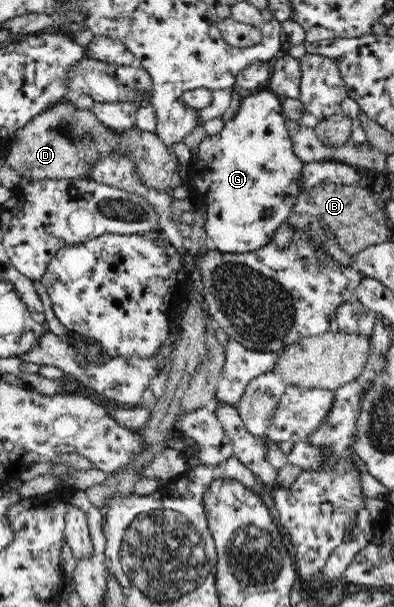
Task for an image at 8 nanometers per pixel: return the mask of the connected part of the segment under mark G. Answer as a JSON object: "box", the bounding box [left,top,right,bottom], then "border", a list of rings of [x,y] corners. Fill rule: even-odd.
{"box":[188,88,304,254],"border":[[[267,88],[242,97],[237,113],[224,124],[220,133],[204,138],[197,155],[188,163],[190,176],[207,185],[191,192],[198,206],[207,209],[205,230],[211,246],[220,254],[244,254],[267,247],[275,239],[276,231],[287,223],[292,207],[302,193],[300,173],[304,163],[294,153],[282,101],[278,94]]]}

